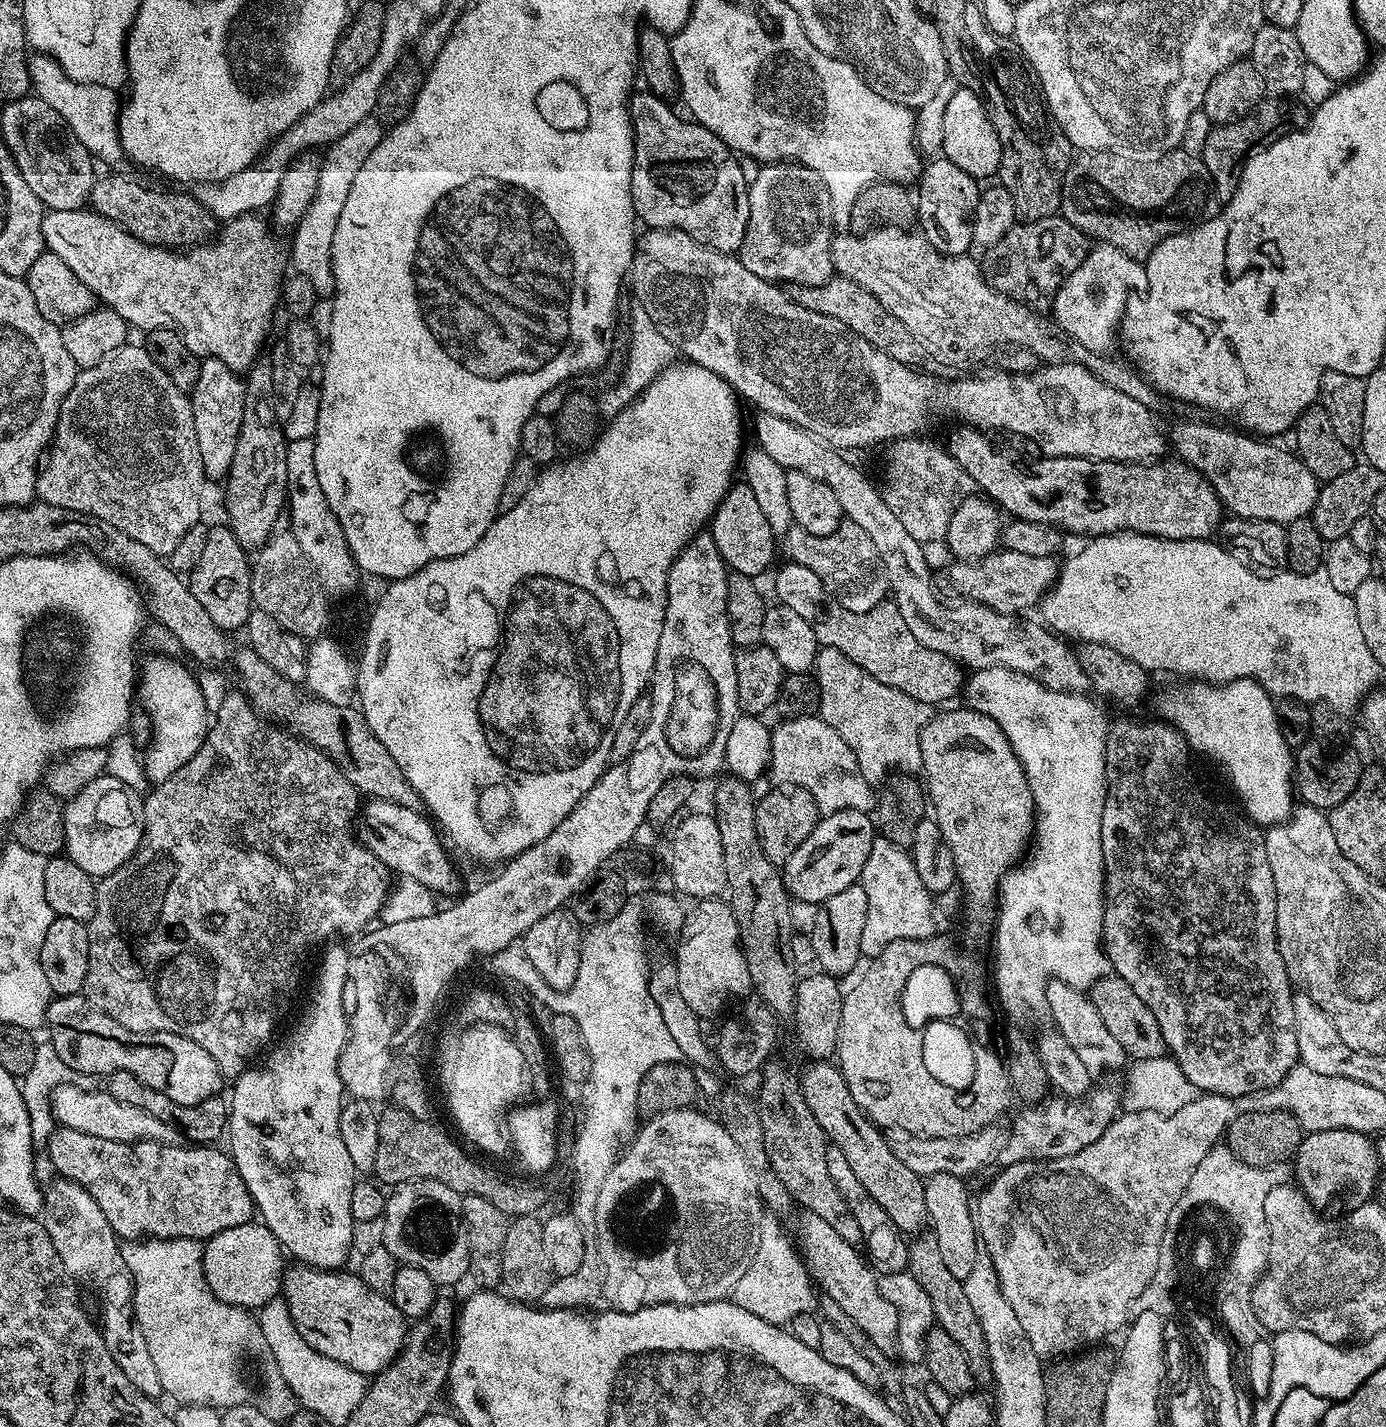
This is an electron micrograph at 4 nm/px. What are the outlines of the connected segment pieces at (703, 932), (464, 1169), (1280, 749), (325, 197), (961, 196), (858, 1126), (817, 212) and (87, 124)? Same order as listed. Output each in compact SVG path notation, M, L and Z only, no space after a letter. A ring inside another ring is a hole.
M713 898L697 901L692 907L693 910L685 913L678 936L680 942L675 962L679 993L697 1016L715 1017L722 1008L720 1001L749 995L752 988L749 964L740 945L740 932L731 905L723 899Z
M389 1106L379 1113L378 1158L371 1163L371 1171L376 1171L375 1179L384 1186L395 1186L411 1180L433 1180L442 1186L458 1186L461 1197L477 1196L489 1198L484 1185L489 1165L479 1164L472 1156L467 1156L446 1133L435 1128L428 1120L414 1118L406 1110Z
M1189 679L1177 684L1180 684L1177 688L1168 688L1157 694L1159 719L1177 728L1193 753L1204 758L1209 756L1214 763L1220 764L1233 790L1240 795L1243 811L1253 824L1271 826L1288 819L1294 807L1294 752L1286 738L1282 738L1273 696L1257 680L1231 680L1228 684L1218 685Z
M375 114L367 116L362 118L362 122L358 122L358 126L354 126L354 130L346 130L346 134L341 140L334 141L323 153L320 173L318 174L318 190L314 194L306 214L291 233L291 236L293 235L292 260L290 256L291 267L292 264L296 267L293 268L295 275L308 279L314 285L317 297L330 298L336 293L334 290L334 270L332 269L332 247L334 246L334 229L338 226L338 214L342 214L342 205L346 203L346 198L350 194L350 185L354 183L358 170L362 170L362 162L366 162L366 158L370 158L374 146L378 146L378 142L382 142L385 131L385 125L380 123Z
M932 158L923 165L918 177L918 228L944 256L963 256L973 247L974 210L978 210L981 185L966 170L943 158Z
M817 1060L809 1065L801 1076L799 1073L798 1091L810 1114L814 1114L818 1126L822 1126L831 1147L846 1154L850 1170L854 1170L858 1182L862 1182L870 1198L874 1198L874 1202L878 1202L878 1206L890 1214L890 1222L894 1222L898 1231L902 1234L919 1233L923 1229L920 1227L929 1223L924 1180L898 1158L893 1145L884 1141L885 1133L864 1115L858 1102L854 1102L854 1094L850 1094L850 1086L839 1067L828 1060Z
M768 162L757 168L748 185L750 218L738 253L742 266L773 284L822 286L834 275L834 225L824 185L804 164Z
M36 54L28 60L28 79L30 88L42 102L54 106L58 114L68 123L68 129L86 146L97 161L105 160L108 164L116 164L125 159L124 149L120 146L118 135L118 117L122 107L121 101L116 101L116 92L103 86L97 87L96 100L87 87L70 79L60 68L60 65L47 54Z

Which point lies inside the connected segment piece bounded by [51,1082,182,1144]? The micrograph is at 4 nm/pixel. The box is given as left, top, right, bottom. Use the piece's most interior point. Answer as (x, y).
(99, 1113)

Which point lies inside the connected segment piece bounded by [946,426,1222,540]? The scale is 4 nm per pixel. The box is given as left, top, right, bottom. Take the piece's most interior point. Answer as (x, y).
(1169, 499)

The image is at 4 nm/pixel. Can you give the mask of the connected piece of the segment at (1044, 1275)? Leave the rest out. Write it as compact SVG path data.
M1196 1094L1188 1099L1186 1106L1182 1106L1182 1110L1174 1110L1167 1114L1150 1110L1125 1111L1117 1115L1111 1126L1102 1134L1102 1138L1098 1138L1098 1142L1090 1142L1090 1146L1086 1146L1086 1150L1078 1150L1078 1154L1053 1160L1023 1160L1005 1164L999 1169L1001 1172L989 1182L988 1189L980 1196L980 1201L978 1199L975 1201L976 1231L979 1243L988 1252L990 1262L998 1274L1002 1294L1006 1302L1010 1302L1010 1310L1014 1310L1014 1314L1018 1317L1024 1337L1030 1342L1036 1356L1060 1358L1065 1354L1072 1354L1083 1349L1083 1340L1093 1345L1095 1342L1103 1341L1100 1339L1110 1335L1115 1328L1125 1327L1133 1311L1133 1304L1155 1276L1160 1247L1164 1245L1166 1239L1164 1227L1168 1224L1168 1215L1172 1216L1175 1213L1175 1203L1182 1197L1186 1186L1190 1186L1190 1178L1194 1178L1194 1170L1198 1170L1198 1162L1202 1162L1202 1158L1206 1158L1210 1150L1221 1143L1222 1137L1227 1133L1229 1122L1240 1113L1249 1111L1249 1108L1249 1101L1244 1098Z

